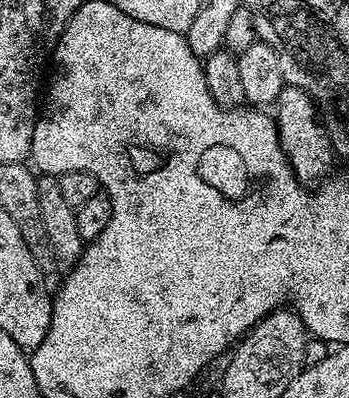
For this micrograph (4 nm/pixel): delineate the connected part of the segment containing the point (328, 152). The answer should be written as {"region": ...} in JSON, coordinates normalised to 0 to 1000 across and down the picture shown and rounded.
{"region":[[[814,209],[799,249],[782,264],[782,299],[788,324],[799,332],[799,362],[860,462],[891,467],[923,455],[951,430],[954,374],[920,284],[888,236],[851,216]]]}

